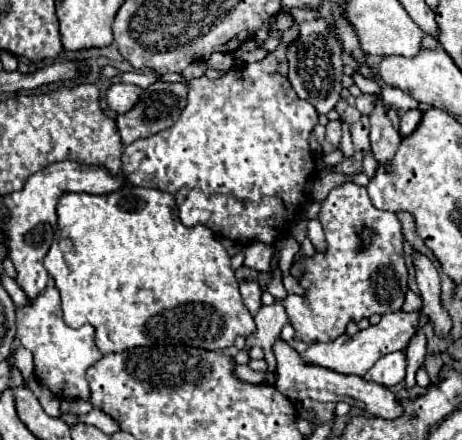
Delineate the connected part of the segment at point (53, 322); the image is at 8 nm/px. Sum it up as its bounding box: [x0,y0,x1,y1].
[16,279,102,399]

